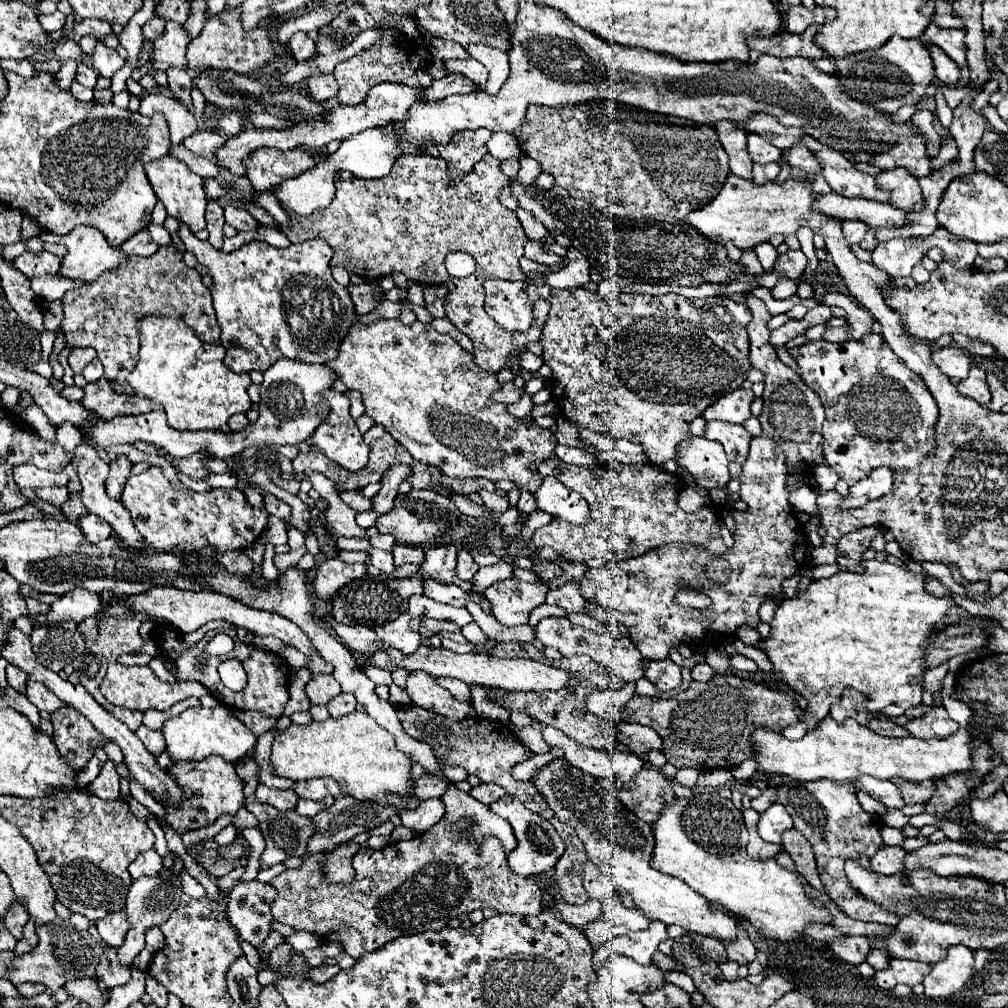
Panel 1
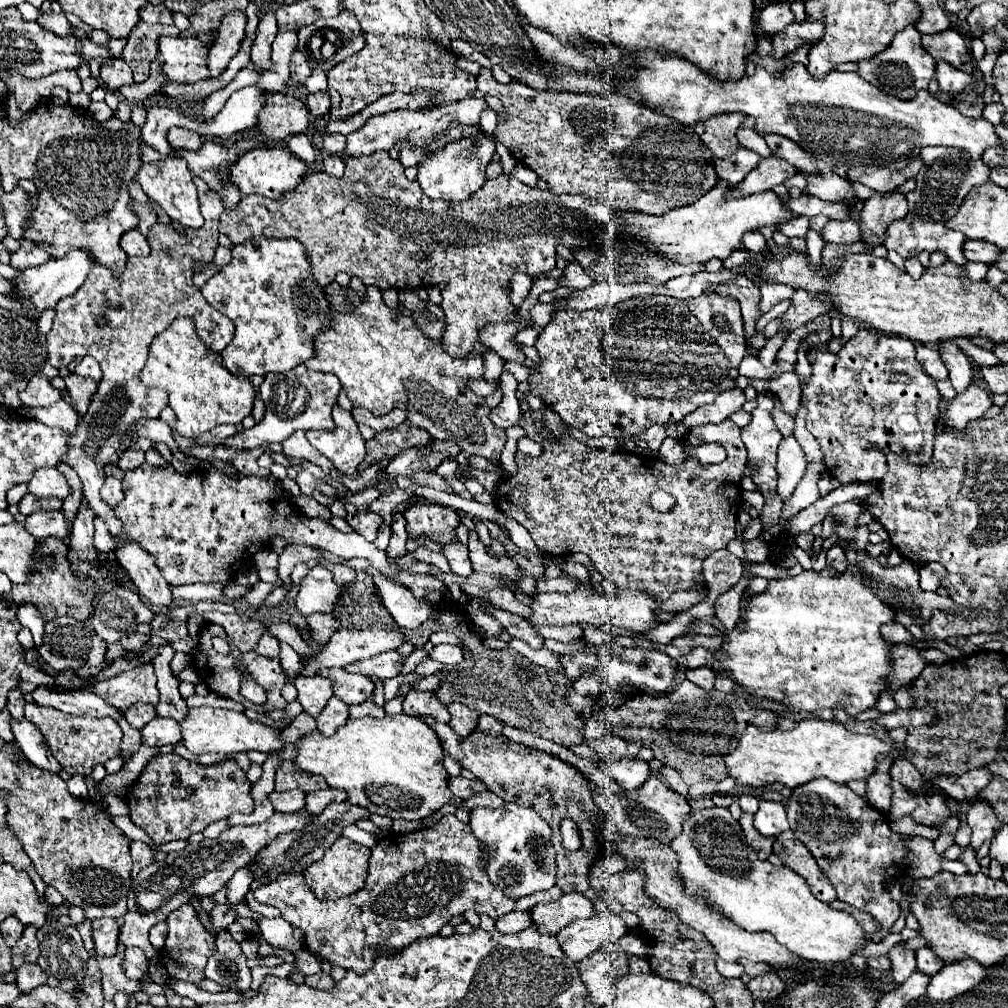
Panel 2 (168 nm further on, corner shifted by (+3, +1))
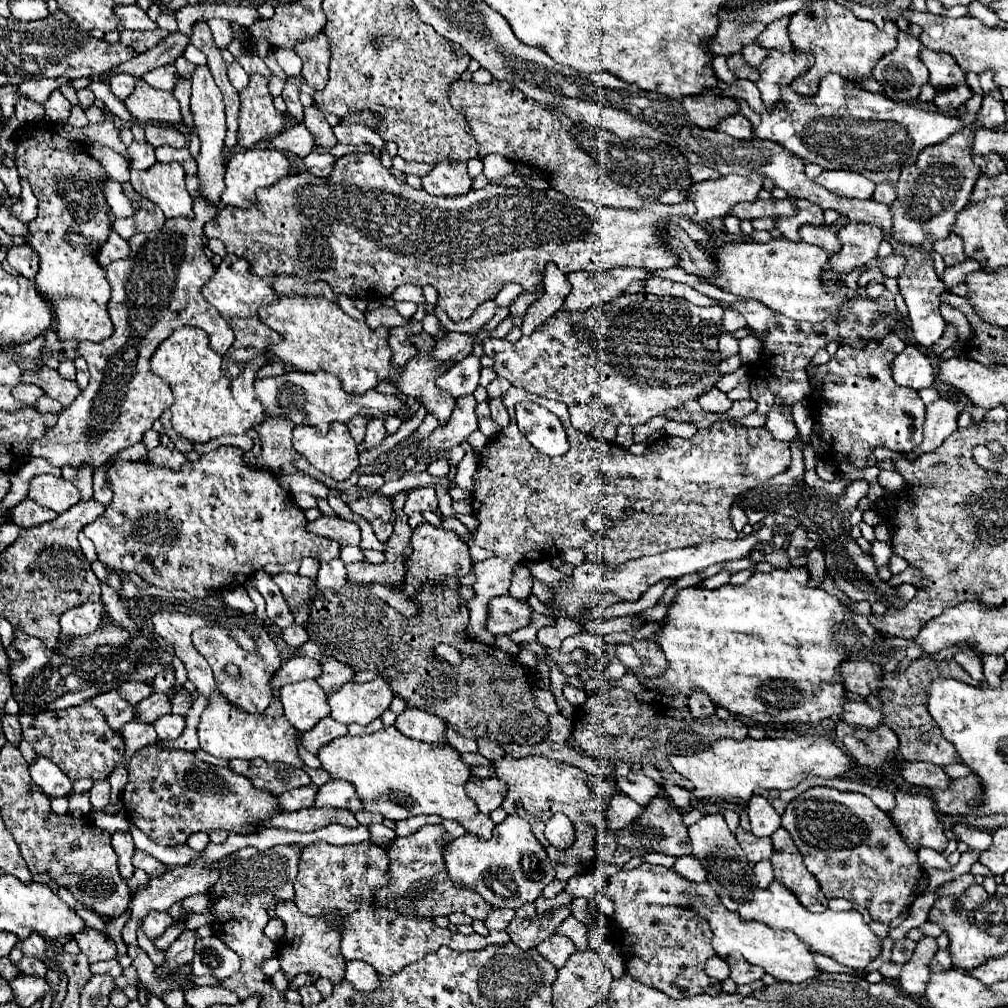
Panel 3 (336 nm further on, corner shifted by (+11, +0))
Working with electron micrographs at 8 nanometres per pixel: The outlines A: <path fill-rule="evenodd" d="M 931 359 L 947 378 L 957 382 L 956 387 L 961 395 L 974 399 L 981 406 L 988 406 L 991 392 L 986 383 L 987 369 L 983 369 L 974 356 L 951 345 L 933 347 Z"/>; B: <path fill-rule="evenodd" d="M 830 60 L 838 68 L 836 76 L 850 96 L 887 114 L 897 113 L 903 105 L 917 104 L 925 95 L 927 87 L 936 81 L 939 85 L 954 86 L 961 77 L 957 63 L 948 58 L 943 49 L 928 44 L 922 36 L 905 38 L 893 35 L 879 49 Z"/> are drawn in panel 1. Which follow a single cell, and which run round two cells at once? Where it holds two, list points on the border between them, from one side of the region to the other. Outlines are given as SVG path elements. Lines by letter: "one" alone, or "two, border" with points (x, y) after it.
A: two, border (976, 362), (968, 368), (966, 376), (957, 382)
B: two, border (928, 44), (927, 48), (936, 80)

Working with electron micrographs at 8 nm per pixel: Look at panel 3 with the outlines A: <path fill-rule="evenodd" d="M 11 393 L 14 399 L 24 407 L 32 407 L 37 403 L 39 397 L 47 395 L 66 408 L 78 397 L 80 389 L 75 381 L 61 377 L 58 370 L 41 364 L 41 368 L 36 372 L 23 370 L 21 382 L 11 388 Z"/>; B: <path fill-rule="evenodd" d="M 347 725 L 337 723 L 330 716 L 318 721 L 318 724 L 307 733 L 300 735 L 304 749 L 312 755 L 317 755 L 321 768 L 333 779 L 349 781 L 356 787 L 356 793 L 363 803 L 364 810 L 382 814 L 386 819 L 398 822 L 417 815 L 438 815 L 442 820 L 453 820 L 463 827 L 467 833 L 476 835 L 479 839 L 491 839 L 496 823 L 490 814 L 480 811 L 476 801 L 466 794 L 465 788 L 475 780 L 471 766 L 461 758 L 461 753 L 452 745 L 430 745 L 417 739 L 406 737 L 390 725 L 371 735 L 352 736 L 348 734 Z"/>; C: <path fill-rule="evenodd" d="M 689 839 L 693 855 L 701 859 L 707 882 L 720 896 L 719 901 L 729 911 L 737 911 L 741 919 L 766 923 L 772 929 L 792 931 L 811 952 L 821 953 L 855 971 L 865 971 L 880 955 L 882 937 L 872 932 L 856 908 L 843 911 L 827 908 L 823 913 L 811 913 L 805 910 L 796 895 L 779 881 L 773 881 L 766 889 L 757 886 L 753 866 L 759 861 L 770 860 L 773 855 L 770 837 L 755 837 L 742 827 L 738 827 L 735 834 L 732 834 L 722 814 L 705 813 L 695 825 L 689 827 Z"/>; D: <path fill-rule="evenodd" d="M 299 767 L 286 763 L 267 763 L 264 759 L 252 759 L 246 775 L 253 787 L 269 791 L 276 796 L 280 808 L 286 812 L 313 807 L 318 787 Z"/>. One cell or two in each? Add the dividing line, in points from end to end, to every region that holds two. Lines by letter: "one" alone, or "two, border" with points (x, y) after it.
A: two, border (21, 382), (35, 384), (44, 394)
B: two, border (348, 734), (337, 736), (325, 744), (318, 751), (318, 755)
C: two, border (735, 834), (735, 839), (743, 851), (745, 859), (752, 866)
D: two, border (312, 784), (294, 787), (276, 797)

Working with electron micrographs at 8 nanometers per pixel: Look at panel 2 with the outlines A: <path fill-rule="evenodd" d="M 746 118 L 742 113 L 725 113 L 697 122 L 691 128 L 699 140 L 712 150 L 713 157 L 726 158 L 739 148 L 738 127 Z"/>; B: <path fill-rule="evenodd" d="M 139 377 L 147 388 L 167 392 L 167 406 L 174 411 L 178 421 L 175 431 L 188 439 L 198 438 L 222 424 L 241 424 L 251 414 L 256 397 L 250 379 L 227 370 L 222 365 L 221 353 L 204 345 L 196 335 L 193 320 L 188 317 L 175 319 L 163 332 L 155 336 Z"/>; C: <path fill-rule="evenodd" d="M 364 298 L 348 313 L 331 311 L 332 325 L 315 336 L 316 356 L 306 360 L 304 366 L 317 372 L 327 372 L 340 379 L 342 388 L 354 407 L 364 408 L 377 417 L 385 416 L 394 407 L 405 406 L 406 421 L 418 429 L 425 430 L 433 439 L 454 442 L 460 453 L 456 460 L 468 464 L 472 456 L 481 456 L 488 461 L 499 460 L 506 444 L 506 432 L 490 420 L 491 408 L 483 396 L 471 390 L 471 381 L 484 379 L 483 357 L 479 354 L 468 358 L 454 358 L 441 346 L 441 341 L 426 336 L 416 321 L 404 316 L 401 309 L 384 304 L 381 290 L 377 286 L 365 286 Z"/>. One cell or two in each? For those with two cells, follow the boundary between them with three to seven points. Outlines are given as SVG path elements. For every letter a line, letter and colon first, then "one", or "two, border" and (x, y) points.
A: one
B: one
C: one

